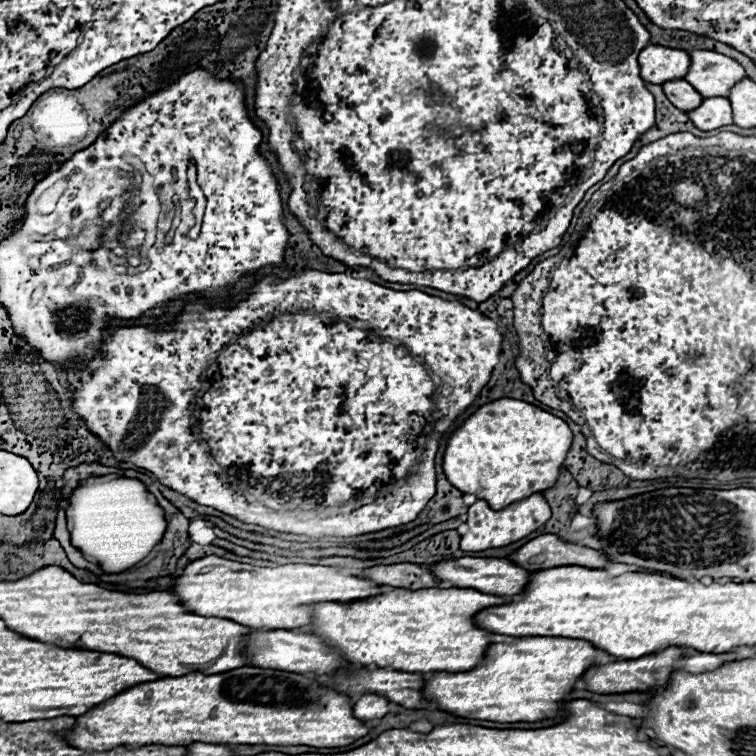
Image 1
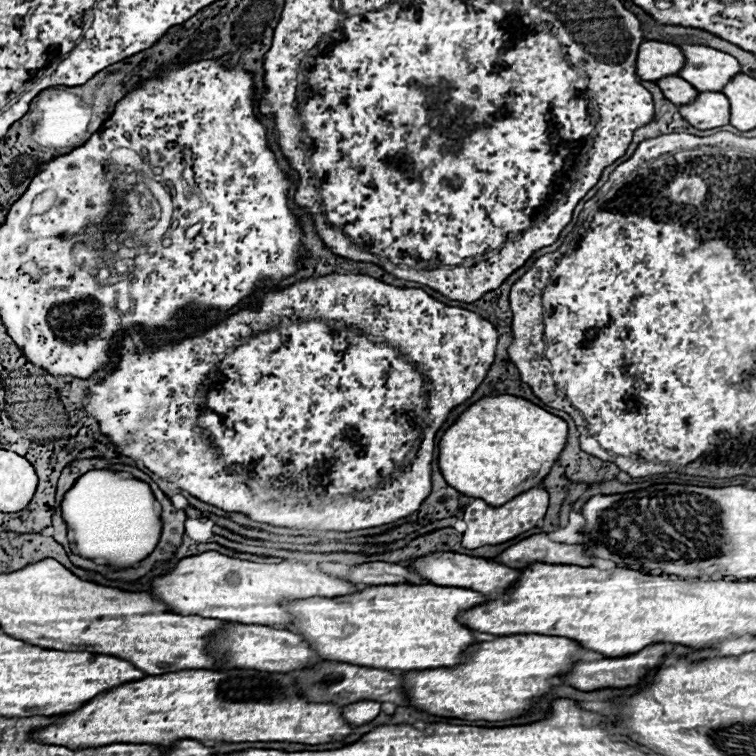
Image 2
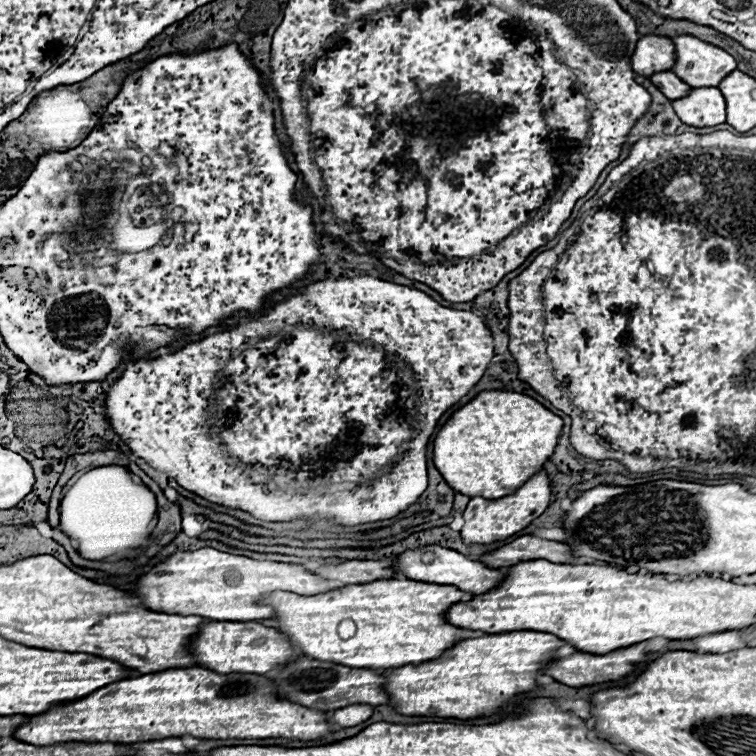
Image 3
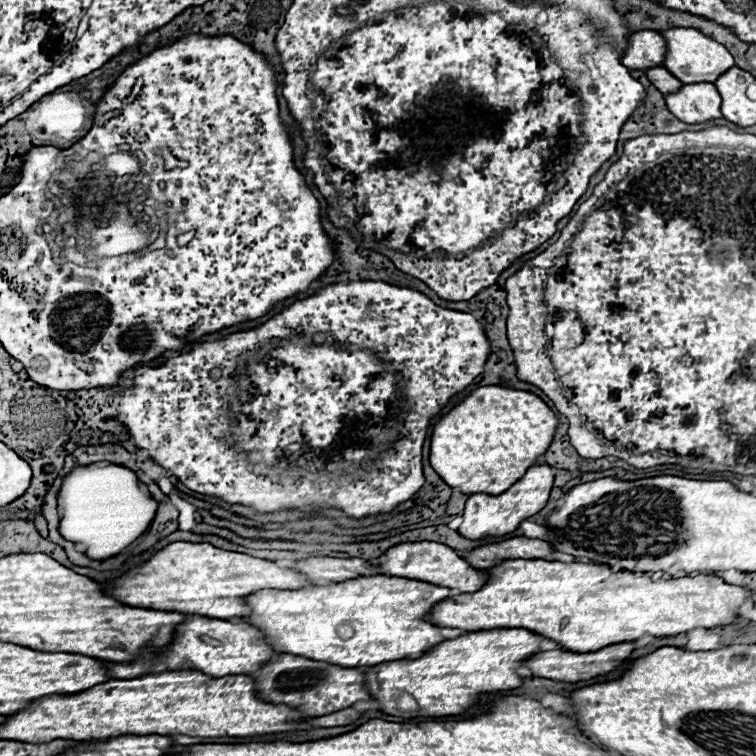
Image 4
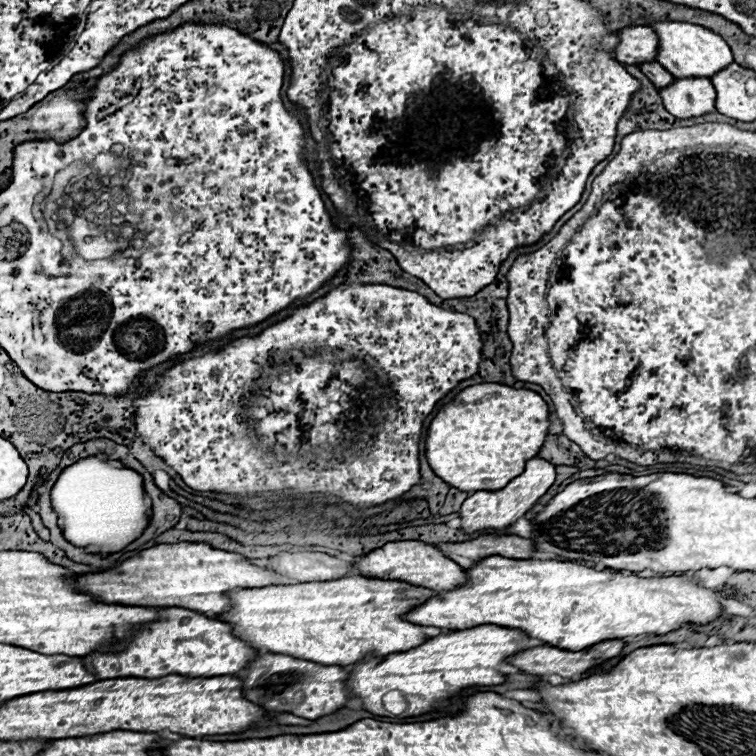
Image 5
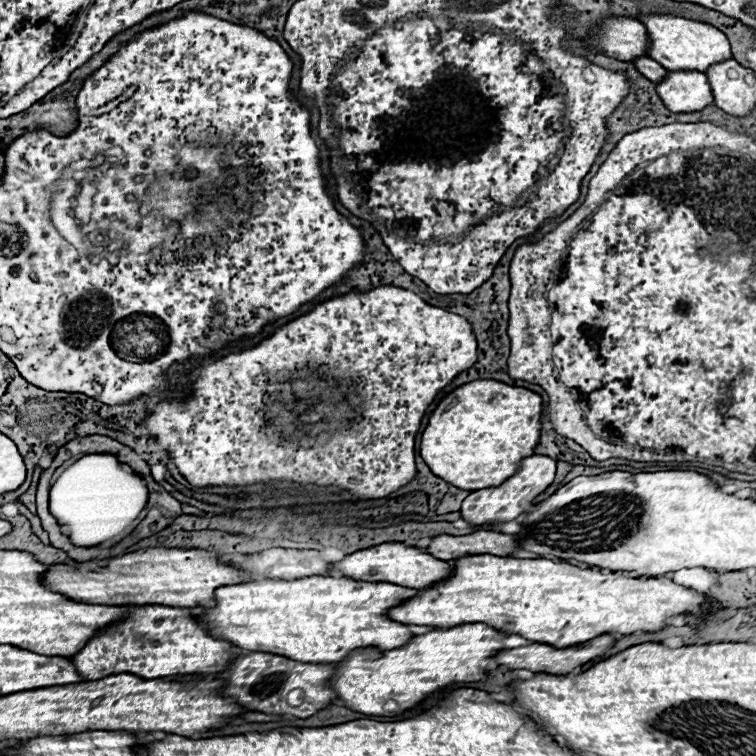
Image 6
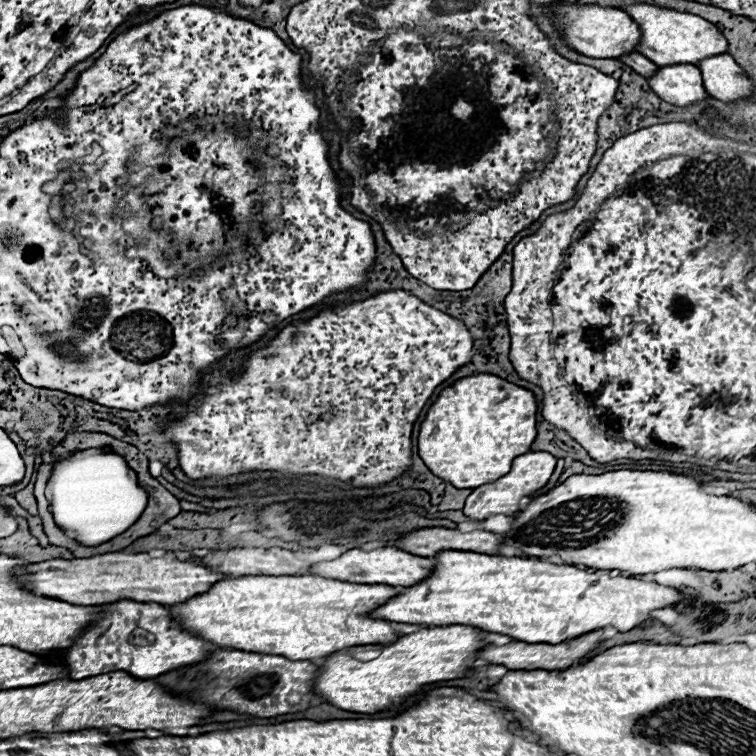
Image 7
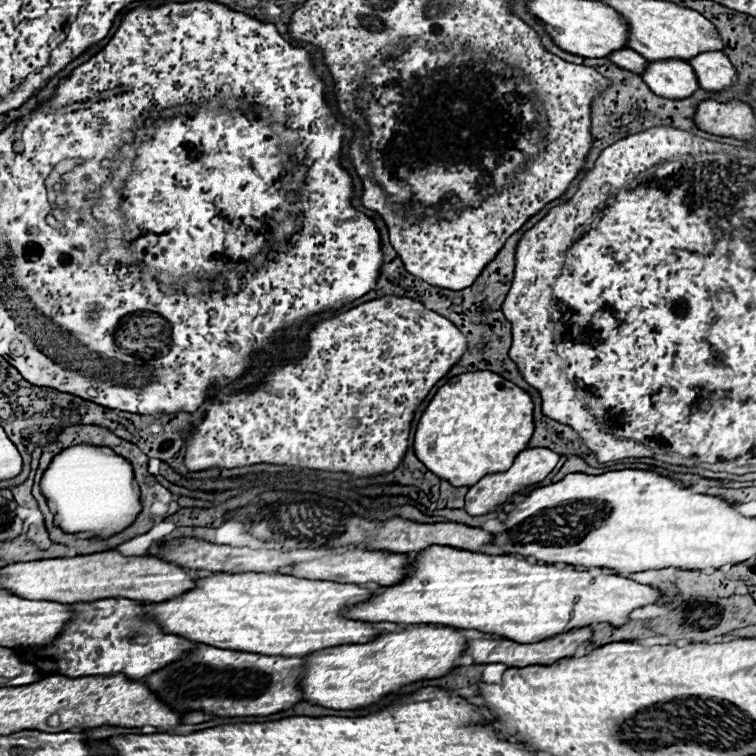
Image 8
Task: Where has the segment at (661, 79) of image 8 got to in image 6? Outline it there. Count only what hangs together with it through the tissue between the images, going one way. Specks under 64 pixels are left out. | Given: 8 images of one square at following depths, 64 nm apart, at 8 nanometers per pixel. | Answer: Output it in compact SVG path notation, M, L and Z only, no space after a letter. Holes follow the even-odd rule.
M692 70L666 72L656 84L656 92L672 112L702 110L714 100L706 76Z

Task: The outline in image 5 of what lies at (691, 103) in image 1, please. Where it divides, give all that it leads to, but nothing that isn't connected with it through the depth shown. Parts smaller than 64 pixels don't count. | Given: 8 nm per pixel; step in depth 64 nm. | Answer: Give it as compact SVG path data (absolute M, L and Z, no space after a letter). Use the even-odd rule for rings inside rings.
M644 62L640 64L640 70L644 72L644 76L648 76L656 84L656 88L664 88L664 84L672 84L674 80L674 76L668 74L658 62Z

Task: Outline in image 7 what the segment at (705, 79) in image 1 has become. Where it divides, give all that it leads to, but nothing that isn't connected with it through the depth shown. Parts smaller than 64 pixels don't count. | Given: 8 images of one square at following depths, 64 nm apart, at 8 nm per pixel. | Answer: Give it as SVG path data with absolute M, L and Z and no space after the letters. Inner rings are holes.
M630 4L622 6L622 10L636 20L640 28L640 42L636 44L636 52L648 56L654 64L698 64L704 60L704 56L718 56L728 52L728 42L724 40L722 32L710 24L708 20L688 14L688 12L678 12L672 8L662 8L654 4Z

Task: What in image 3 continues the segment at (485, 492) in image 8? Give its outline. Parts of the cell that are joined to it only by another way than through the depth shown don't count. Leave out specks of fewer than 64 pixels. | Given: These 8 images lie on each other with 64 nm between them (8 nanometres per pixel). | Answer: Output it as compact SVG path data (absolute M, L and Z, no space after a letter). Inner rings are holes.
M540 470L532 474L518 490L504 498L498 500L486 500L482 496L470 498L468 508L464 510L466 524L462 526L460 534L468 544L490 544L496 540L506 540L508 536L524 530L534 518L538 518L548 508L548 504L550 504L550 480L548 472Z

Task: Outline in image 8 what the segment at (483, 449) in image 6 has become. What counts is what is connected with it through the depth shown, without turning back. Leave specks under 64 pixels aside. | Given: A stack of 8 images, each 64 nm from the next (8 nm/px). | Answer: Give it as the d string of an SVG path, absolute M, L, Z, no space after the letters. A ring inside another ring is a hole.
M490 370L460 374L456 382L440 386L422 412L416 426L414 452L418 460L438 478L448 480L452 486L472 486L476 480L480 480L480 476L486 476L488 472L504 472L504 468L510 468L516 452L522 452L528 446L534 428L532 410L534 406L530 394L500 374Z

